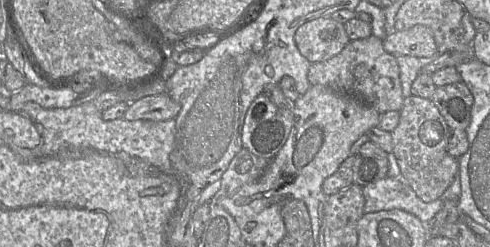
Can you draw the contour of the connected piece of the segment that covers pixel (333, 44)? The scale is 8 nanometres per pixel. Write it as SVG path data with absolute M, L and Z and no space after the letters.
M320 17L302 24L295 32L295 44L310 63L326 61L350 42L344 24Z

